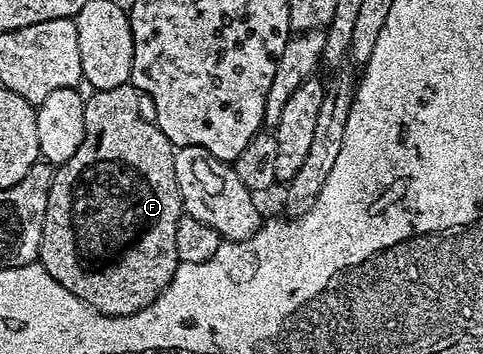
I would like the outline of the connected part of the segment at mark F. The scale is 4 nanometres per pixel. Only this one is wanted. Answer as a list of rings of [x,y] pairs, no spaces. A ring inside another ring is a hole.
[[[109,85],[95,90],[92,98],[84,101],[84,134],[82,143],[78,143],[78,151],[70,155],[66,164],[59,166],[52,174],[50,191],[48,192],[48,202],[46,203],[46,219],[42,223],[42,243],[40,244],[40,264],[54,275],[70,295],[78,295],[90,307],[94,307],[107,317],[125,317],[131,313],[137,313],[142,307],[146,307],[163,291],[170,283],[178,264],[178,251],[174,243],[176,228],[182,216],[182,206],[180,204],[180,192],[178,183],[174,179],[174,147],[162,135],[162,131],[151,120],[148,121],[140,114],[141,94],[135,85]]]

